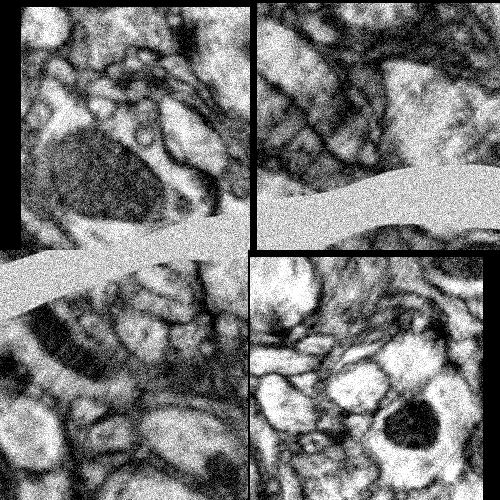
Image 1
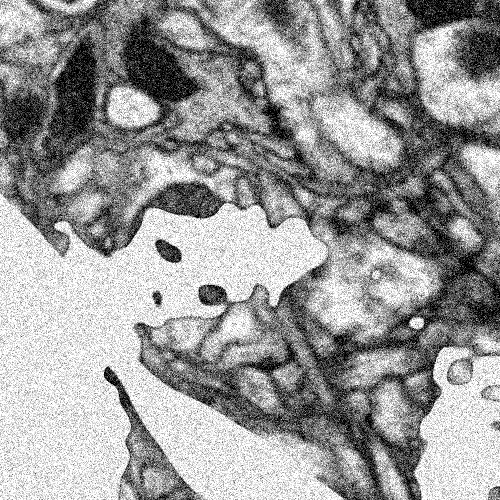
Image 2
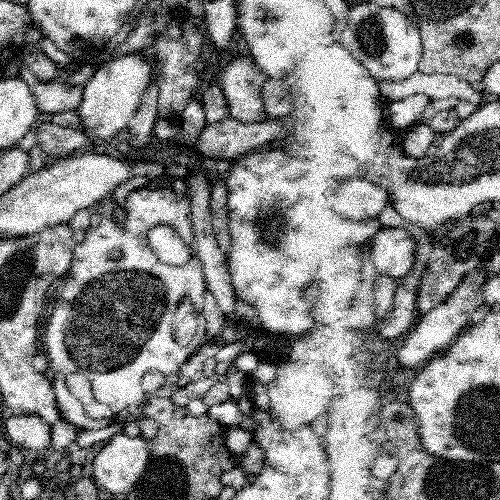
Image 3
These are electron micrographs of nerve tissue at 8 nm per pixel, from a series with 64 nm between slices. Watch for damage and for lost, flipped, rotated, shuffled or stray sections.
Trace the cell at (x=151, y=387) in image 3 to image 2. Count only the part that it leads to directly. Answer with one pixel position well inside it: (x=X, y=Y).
(x=203, y=163)

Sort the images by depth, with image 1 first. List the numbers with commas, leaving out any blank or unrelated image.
1, 2, 3

